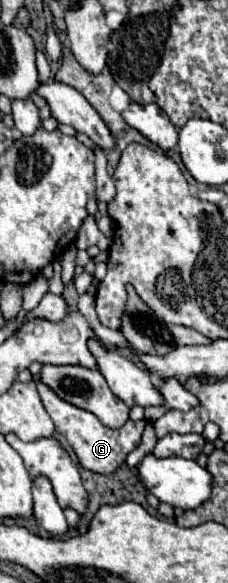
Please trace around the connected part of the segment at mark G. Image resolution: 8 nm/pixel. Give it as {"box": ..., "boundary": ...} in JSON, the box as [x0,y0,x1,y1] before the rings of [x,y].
{"box":[35,380,145,474],"boundary":[[[35,380],[37,384],[37,390],[39,390],[39,396],[41,396],[41,402],[45,406],[45,410],[49,412],[57,432],[61,432],[65,436],[65,440],[69,442],[69,446],[75,450],[79,462],[83,464],[83,468],[87,470],[93,470],[93,472],[101,472],[101,474],[109,474],[113,470],[117,470],[121,466],[121,462],[125,462],[127,454],[133,452],[139,442],[141,442],[141,434],[143,434],[143,428],[145,428],[145,420],[139,420],[139,422],[133,422],[133,420],[127,420],[125,426],[113,430],[113,428],[107,428],[103,426],[95,414],[87,412],[87,410],[81,410],[77,406],[71,406],[69,402],[63,402],[63,398],[59,398],[47,384],[43,384],[41,380]]]}

